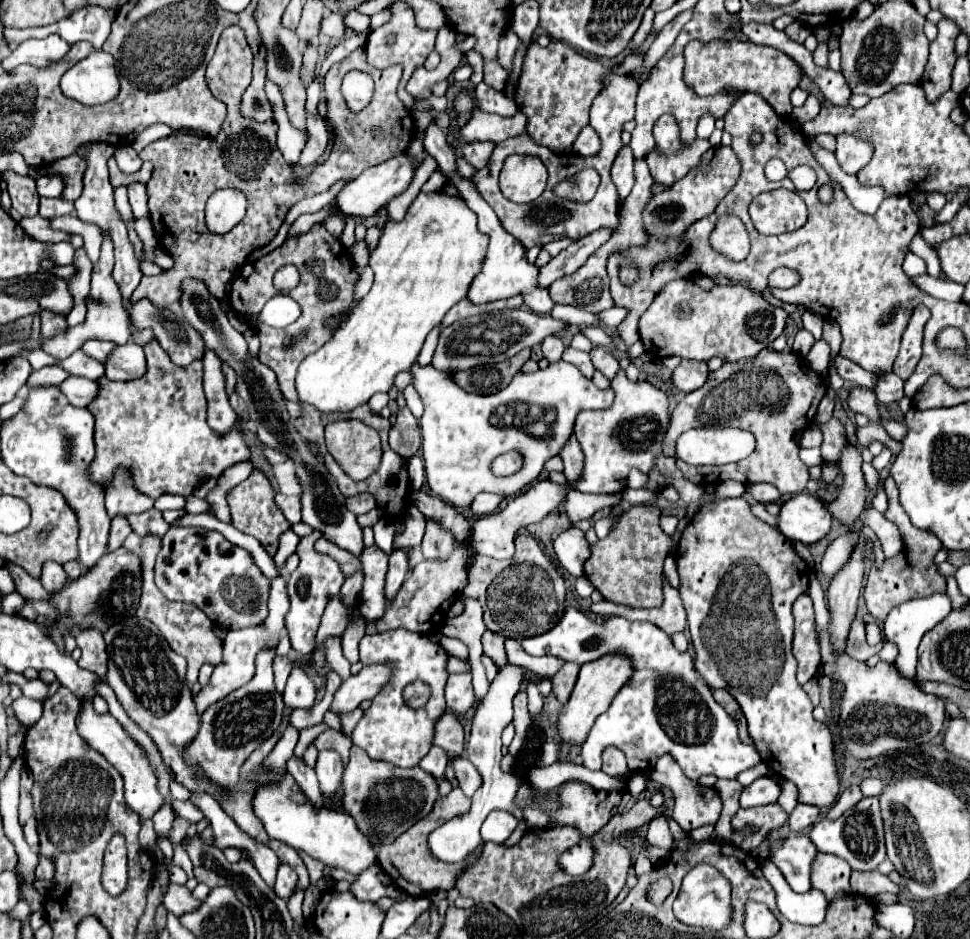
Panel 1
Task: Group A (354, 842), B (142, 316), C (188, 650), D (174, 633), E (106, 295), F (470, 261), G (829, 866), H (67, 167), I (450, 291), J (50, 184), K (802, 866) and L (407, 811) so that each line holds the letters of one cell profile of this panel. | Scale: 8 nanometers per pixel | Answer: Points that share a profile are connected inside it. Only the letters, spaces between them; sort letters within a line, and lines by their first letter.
A
B
C D
E
F I
G
H
J
K
L

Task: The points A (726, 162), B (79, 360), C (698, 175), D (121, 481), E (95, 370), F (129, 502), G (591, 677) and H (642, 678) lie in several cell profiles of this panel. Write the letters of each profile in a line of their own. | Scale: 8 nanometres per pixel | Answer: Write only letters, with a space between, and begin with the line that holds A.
A C
B E
D F
G
H

